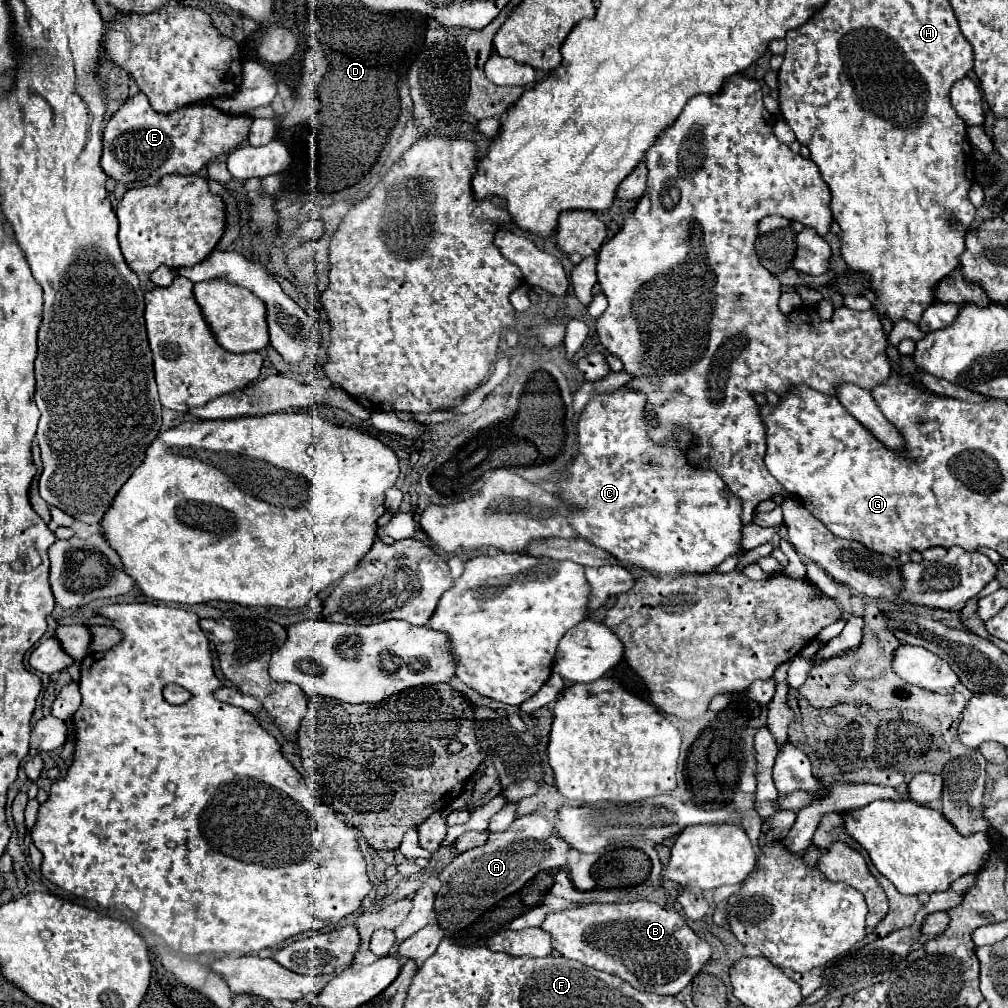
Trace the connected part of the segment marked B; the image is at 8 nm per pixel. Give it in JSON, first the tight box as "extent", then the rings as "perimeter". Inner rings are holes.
{"extent":[542,900,712,996],"perimeter":[[[648,900],[588,904],[584,908],[550,914],[542,922],[542,928],[548,928],[552,946],[562,956],[616,974],[644,992],[674,996],[686,988],[712,958],[712,946],[688,926],[682,914]]]}

